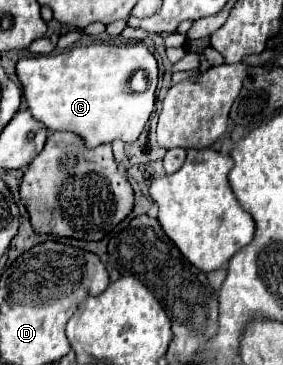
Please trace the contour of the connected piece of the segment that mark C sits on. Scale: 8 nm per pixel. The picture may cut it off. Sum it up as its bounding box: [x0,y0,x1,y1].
[17,45,157,147]

